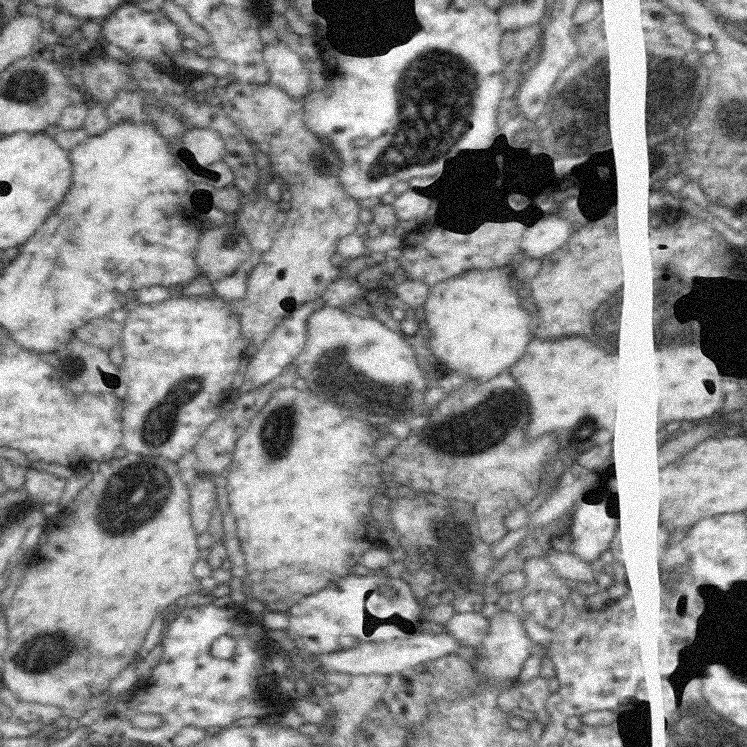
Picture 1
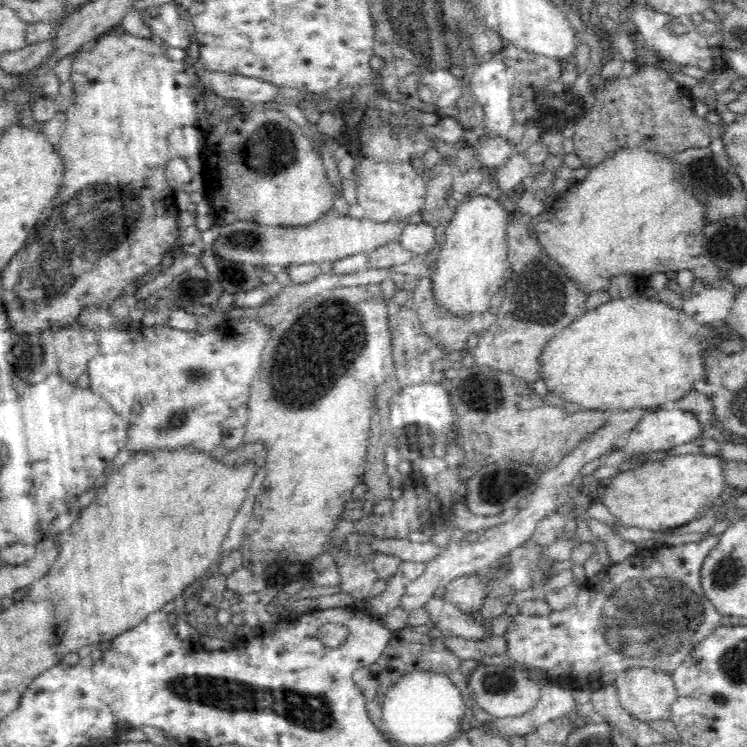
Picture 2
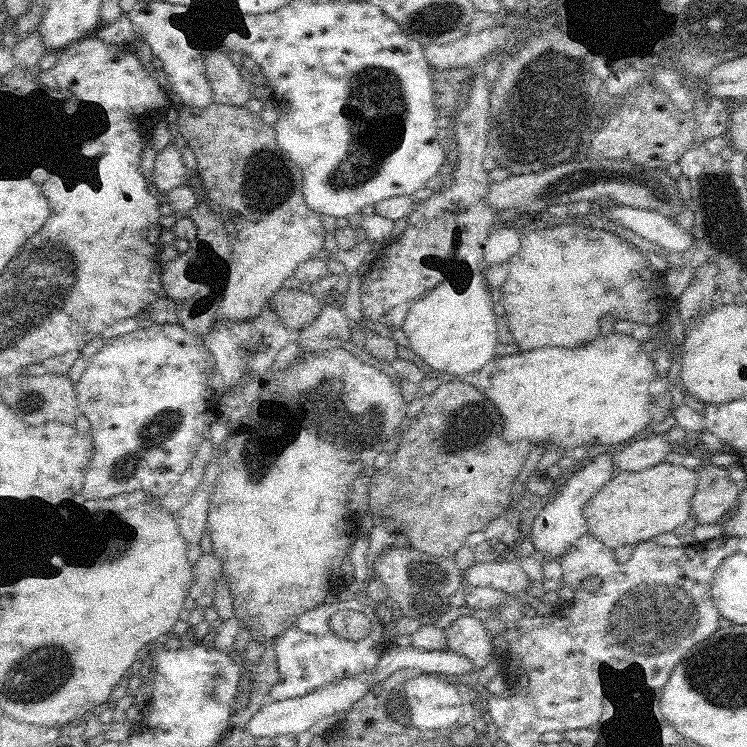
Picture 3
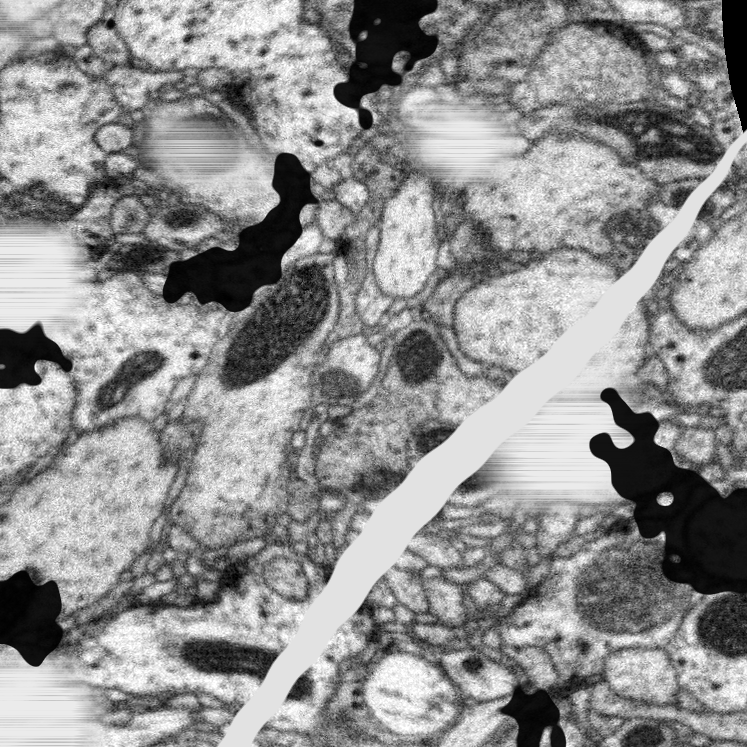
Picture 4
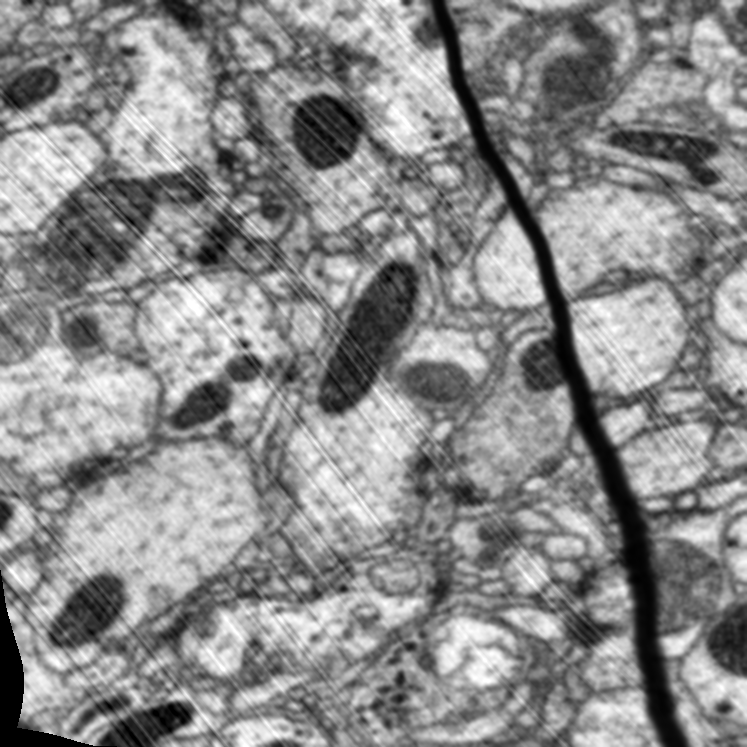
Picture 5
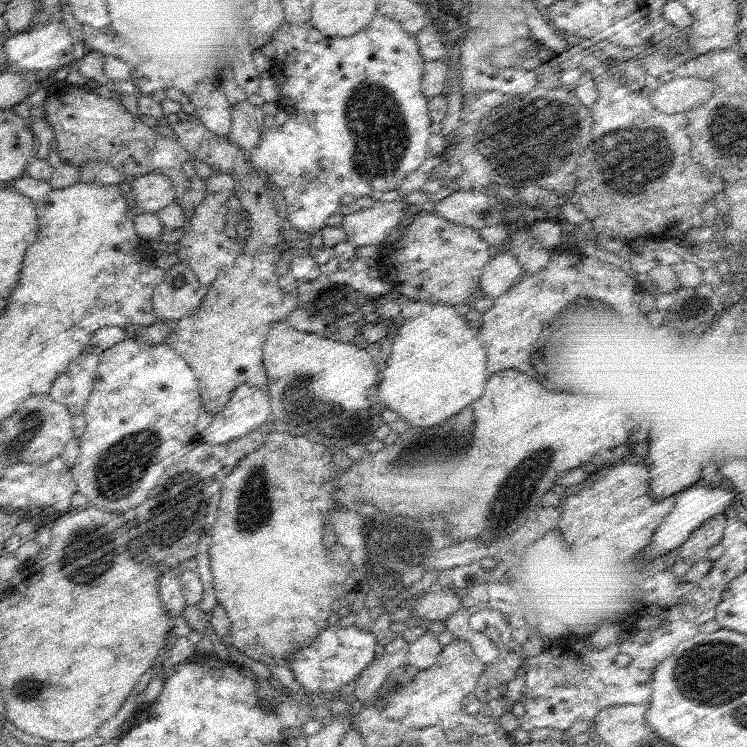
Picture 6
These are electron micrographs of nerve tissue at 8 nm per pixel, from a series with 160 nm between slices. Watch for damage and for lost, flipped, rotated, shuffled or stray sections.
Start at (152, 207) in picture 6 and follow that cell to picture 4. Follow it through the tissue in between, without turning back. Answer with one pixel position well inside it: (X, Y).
(114, 138)

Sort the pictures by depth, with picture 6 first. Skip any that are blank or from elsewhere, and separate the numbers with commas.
6, 1, 3, 5, 4, 2

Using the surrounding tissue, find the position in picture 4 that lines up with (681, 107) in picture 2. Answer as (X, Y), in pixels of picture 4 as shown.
(634, 56)

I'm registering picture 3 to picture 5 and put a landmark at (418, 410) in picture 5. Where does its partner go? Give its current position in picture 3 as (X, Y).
(348, 452)

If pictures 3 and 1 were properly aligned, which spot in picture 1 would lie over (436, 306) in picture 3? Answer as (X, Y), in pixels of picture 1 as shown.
(464, 287)

